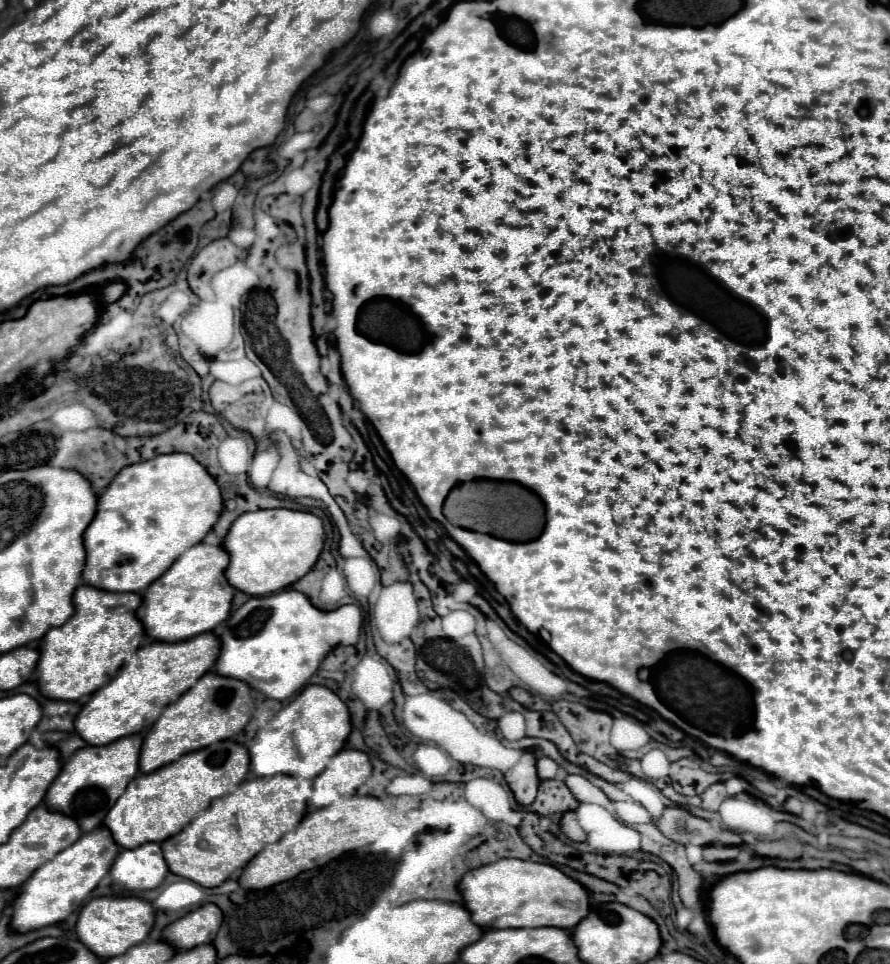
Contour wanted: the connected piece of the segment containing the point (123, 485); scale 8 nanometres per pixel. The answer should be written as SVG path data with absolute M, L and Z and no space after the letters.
M163 454L153 460L123 468L97 500L97 512L83 532L85 546L85 584L107 592L143 592L181 552L199 544L223 512L223 500L217 482L189 454Z

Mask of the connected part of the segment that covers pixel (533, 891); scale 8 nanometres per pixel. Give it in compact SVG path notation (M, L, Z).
M497 860L469 870L457 884L471 920L481 928L537 928L555 926L571 930L589 912L587 890L551 864L527 860Z

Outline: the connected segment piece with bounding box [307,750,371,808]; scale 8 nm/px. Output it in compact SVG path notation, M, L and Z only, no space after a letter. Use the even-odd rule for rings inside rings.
M341 750L333 756L331 766L325 768L313 782L313 794L307 800L309 808L323 808L331 804L331 790L343 796L357 792L371 776L371 764L365 752Z

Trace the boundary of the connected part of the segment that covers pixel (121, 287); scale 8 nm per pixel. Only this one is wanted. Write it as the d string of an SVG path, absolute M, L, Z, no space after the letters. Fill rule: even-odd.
M111 282L101 290L101 294L103 294L105 302L115 302L125 294L125 284L123 282Z

